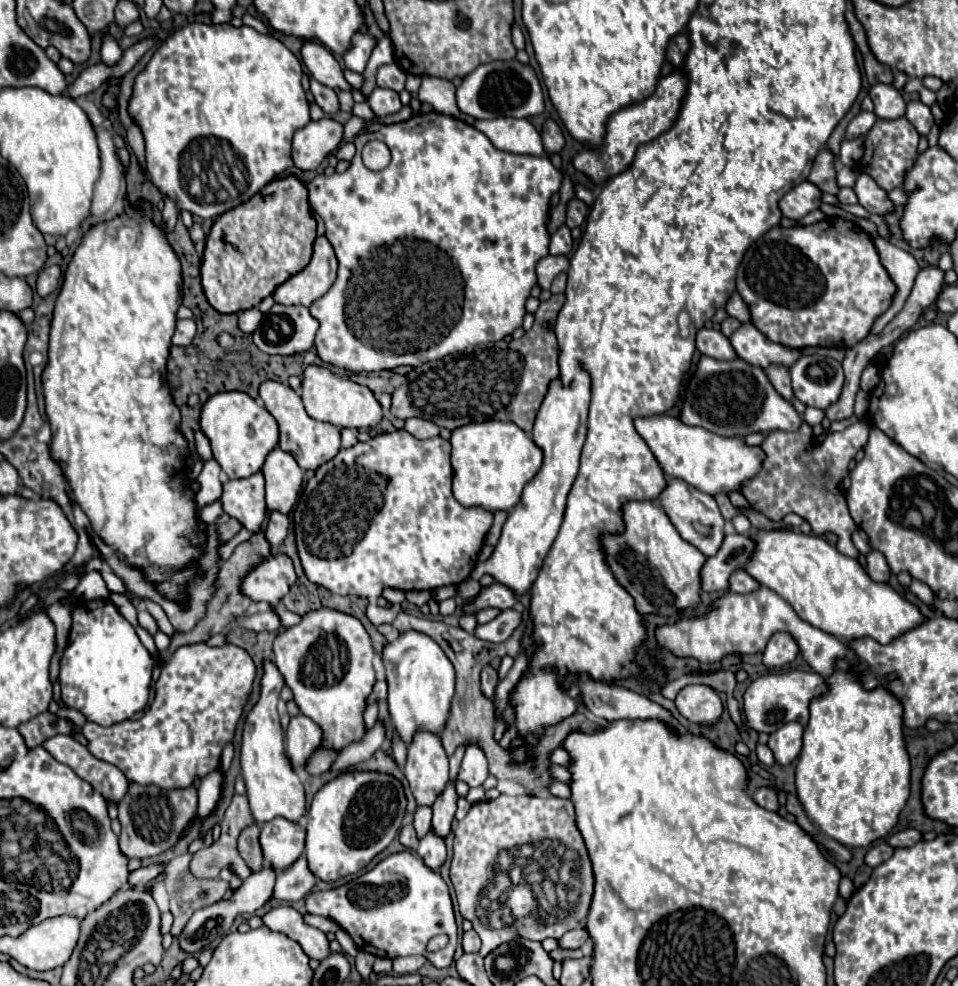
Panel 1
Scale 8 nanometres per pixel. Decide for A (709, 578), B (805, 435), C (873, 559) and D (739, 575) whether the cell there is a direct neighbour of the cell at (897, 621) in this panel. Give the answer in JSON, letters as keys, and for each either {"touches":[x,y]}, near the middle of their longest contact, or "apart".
{"A":{"touches":[753,550]},"B":{"touches":[846,553]},"C":{"touches":[872,578]},"D":{"touches":[751,576]}}

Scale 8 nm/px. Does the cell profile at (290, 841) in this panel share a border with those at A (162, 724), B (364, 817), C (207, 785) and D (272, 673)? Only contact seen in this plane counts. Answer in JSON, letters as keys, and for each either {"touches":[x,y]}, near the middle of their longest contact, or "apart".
{"A":"apart","B":{"touches":[305,838]},"C":"apart","D":{"touches":[283,818]}}

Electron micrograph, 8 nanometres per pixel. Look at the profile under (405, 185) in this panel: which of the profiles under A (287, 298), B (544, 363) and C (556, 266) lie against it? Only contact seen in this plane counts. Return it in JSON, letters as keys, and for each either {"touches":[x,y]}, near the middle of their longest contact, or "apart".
{"A":{"touches":[336,270]},"B":{"touches":[439,359]},"C":{"touches":[535,267]}}

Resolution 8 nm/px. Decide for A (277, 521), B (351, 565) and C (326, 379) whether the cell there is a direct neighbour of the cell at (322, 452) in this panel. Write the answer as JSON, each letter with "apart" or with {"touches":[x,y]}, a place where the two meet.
{"A":"apart","B":{"touches":[326,460]},"C":{"touches":[315,418]}}

